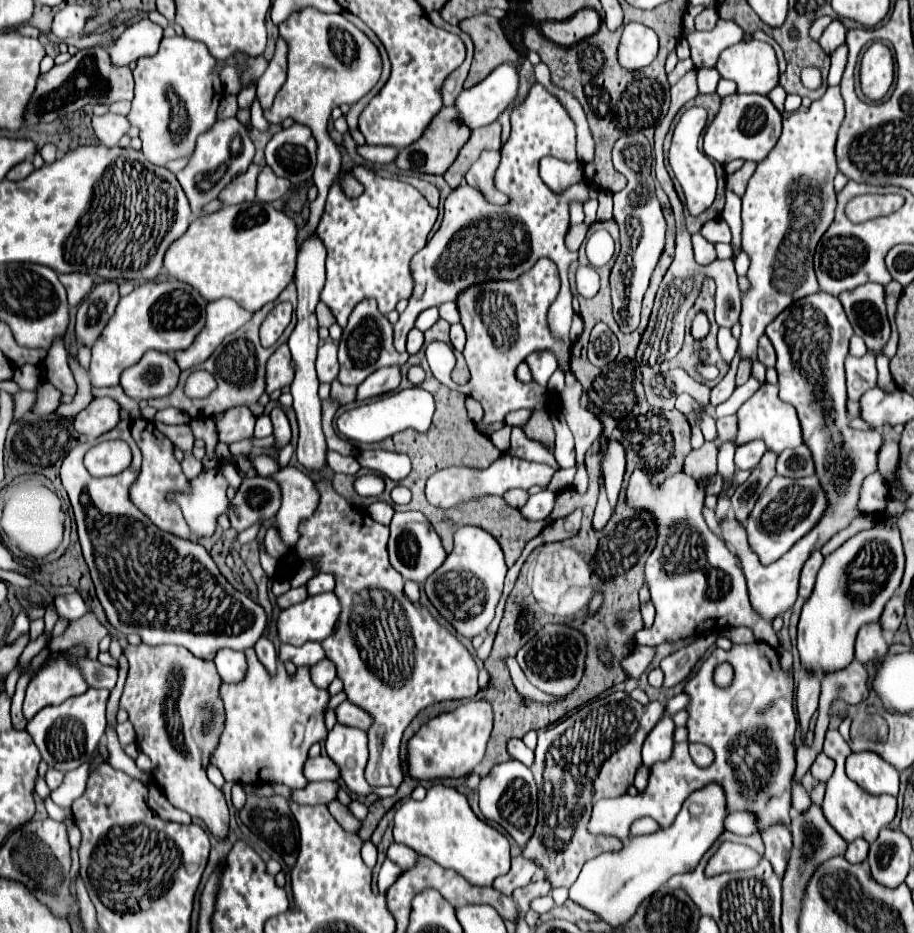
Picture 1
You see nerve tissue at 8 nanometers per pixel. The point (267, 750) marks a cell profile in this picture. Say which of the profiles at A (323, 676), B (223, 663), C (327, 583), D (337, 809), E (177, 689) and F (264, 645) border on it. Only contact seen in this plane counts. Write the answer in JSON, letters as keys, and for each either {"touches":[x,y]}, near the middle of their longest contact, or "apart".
{"A":{"touches":[313,682]},"B":{"touches":[244,675]},"C":"apart","D":"apart","E":{"touches":[224,721]},"F":{"touches":[263,664]}}

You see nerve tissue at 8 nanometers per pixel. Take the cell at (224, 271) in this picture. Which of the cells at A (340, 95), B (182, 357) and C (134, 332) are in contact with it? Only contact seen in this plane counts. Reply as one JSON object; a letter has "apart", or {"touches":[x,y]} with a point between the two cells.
{"A":{"touches":[295,240]},"B":{"touches":[233,301]},"C":{"touches":[190,286]}}

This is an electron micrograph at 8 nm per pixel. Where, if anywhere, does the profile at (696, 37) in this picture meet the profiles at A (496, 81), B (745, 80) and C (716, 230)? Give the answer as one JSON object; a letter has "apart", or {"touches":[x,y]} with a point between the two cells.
{"A":"apart","B":{"touches":[724,49]},"C":"apart"}

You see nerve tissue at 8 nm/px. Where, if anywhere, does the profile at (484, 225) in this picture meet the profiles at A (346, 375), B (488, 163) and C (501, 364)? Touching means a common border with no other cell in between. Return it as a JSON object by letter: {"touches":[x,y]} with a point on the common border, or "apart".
{"A":{"touches":[392,340]},"B":{"touches":[493,185]},"C":{"touches":[553,302]}}

